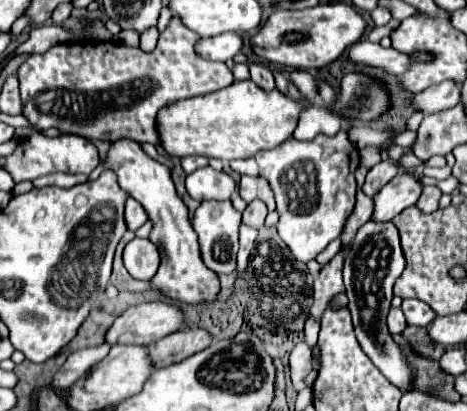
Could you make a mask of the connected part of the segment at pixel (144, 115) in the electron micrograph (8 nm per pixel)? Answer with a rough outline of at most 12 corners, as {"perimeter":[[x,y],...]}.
{"perimeter":[[174,17],[158,47],[74,41],[18,69],[40,131],[160,147],[156,111],[234,81]]}

